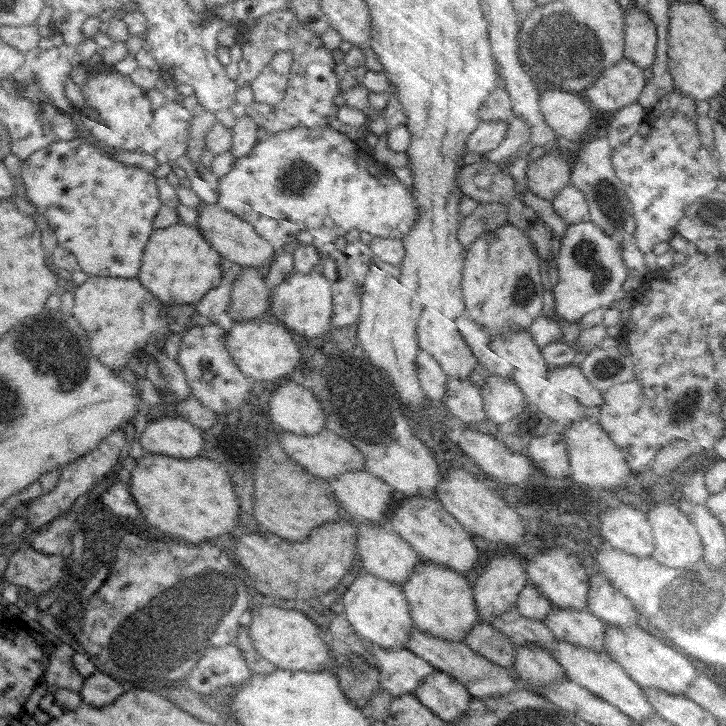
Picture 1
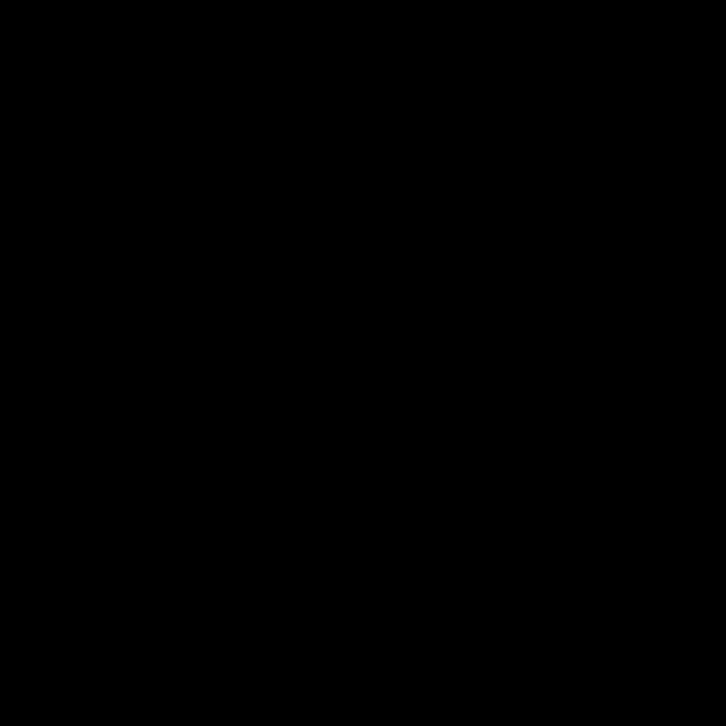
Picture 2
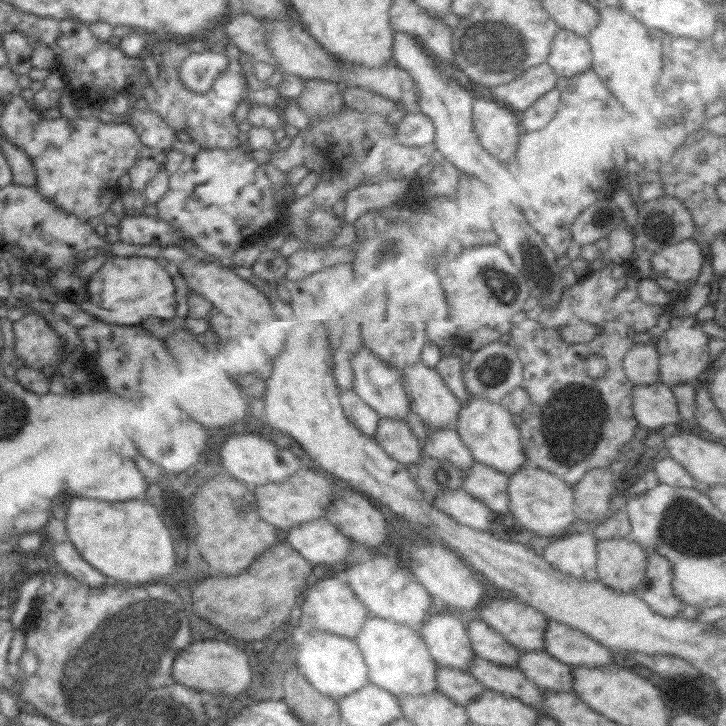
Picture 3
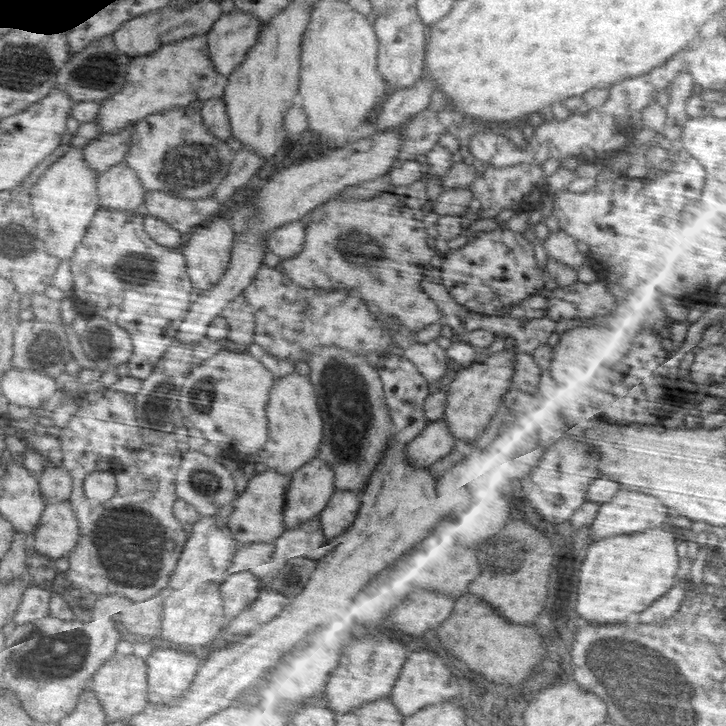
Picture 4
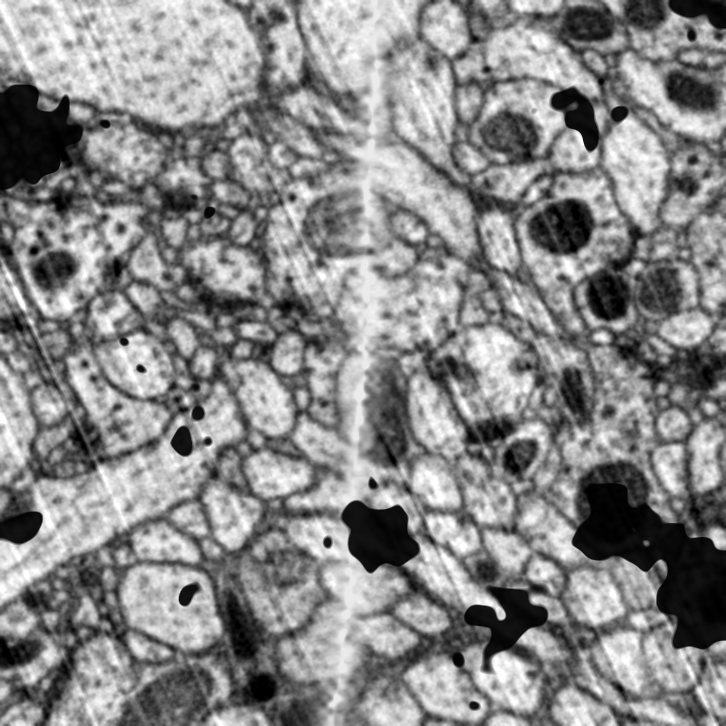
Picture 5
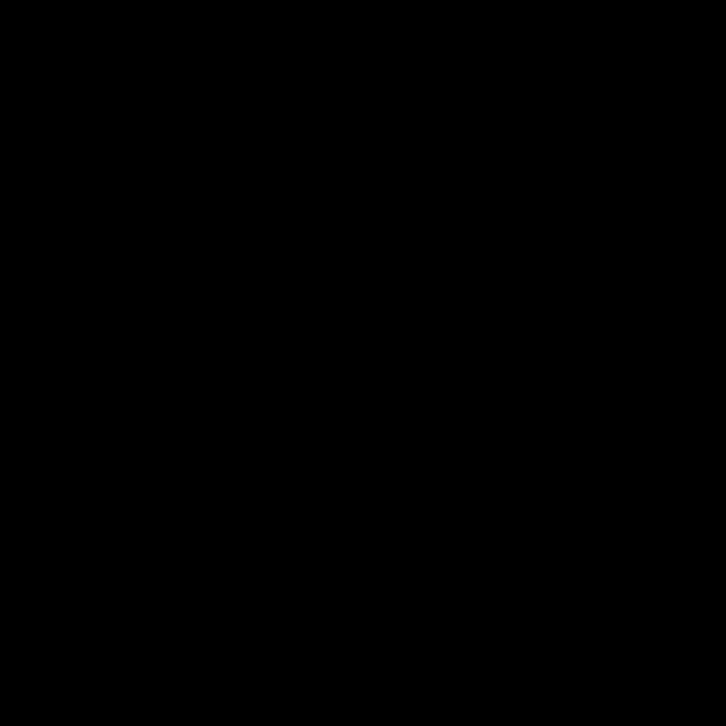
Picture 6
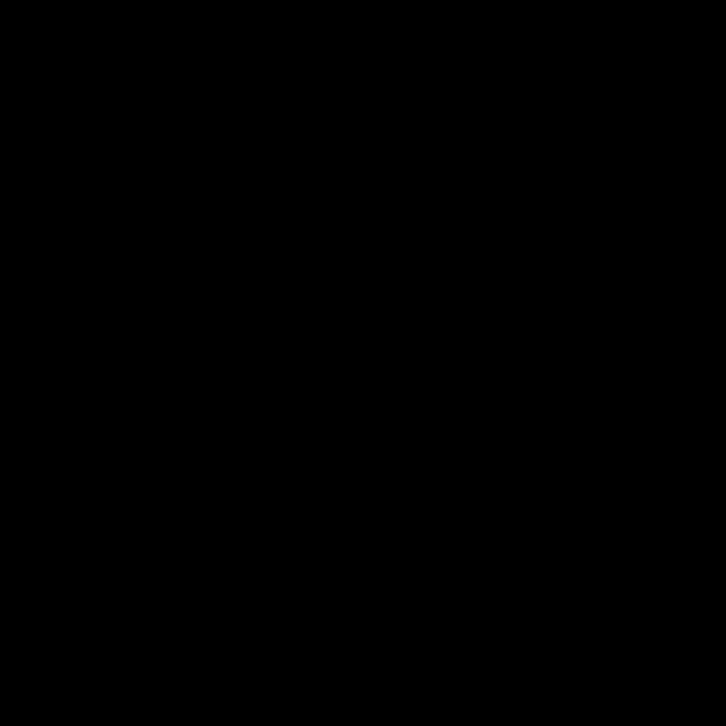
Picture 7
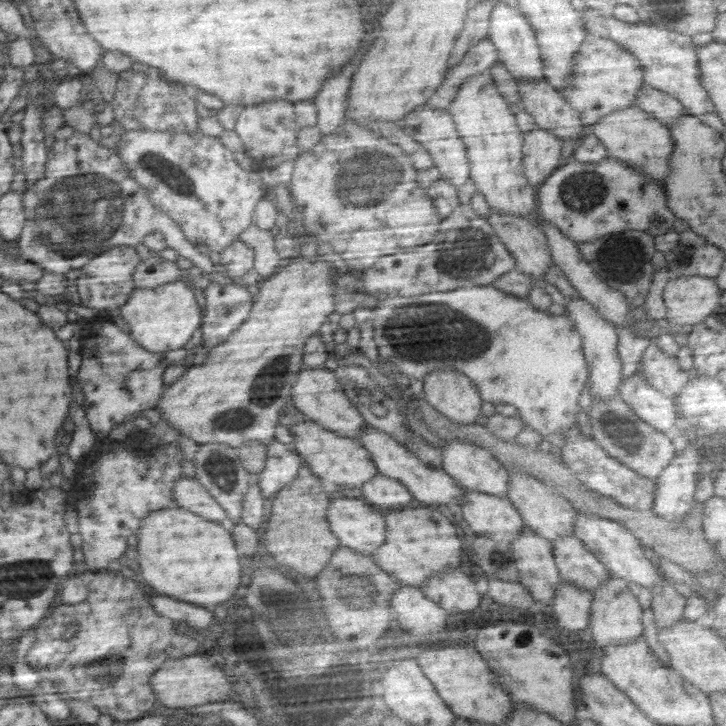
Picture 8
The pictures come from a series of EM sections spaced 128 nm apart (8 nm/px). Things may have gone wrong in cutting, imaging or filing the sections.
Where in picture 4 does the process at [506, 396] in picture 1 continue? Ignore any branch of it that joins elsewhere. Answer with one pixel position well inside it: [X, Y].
[251, 560]

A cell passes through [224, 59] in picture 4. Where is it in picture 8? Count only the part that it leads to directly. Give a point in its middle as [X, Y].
[515, 48]

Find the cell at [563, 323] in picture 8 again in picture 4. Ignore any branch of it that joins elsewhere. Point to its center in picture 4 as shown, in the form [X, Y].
[228, 398]

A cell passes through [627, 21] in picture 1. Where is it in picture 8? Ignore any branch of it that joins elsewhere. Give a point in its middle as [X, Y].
[631, 136]

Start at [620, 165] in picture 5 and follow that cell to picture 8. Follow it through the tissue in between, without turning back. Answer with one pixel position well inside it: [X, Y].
[695, 192]

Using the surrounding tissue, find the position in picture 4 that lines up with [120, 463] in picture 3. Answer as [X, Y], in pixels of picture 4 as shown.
[620, 499]

